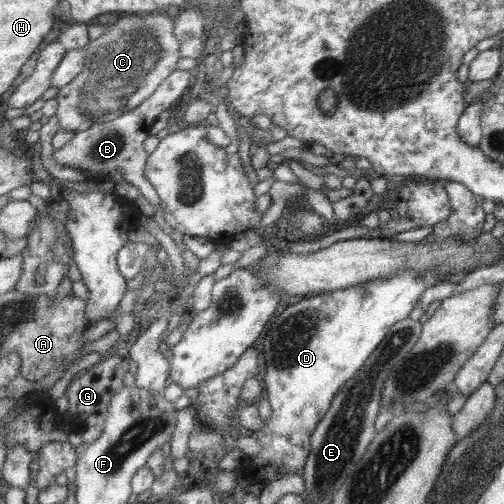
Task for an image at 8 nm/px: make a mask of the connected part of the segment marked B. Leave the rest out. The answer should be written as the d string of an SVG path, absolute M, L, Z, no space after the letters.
M173 70L141 104L115 118L104 118L102 121L93 122L84 131L75 131L69 142L58 150L53 150L51 159L62 168L89 172L92 178L107 177L111 170L120 170L123 173L123 181L133 185L156 210L160 201L143 175L148 156L147 152L143 150L143 141L157 115L161 114L163 110L167 110L168 106L171 106L171 102L175 102L183 93L193 92L196 80L197 73L194 71Z

